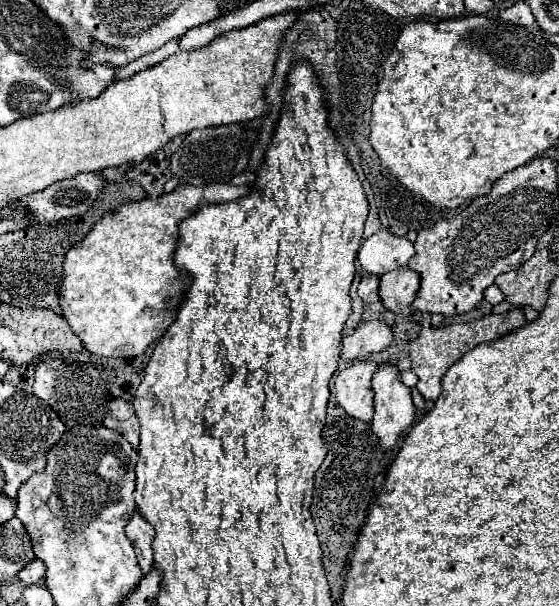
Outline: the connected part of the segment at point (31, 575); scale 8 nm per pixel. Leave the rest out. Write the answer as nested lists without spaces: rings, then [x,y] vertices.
[[[33,560],[31,564],[27,564],[19,574],[17,578],[25,584],[25,586],[31,586],[31,584],[37,584],[39,580],[45,578],[45,566],[41,560]]]

